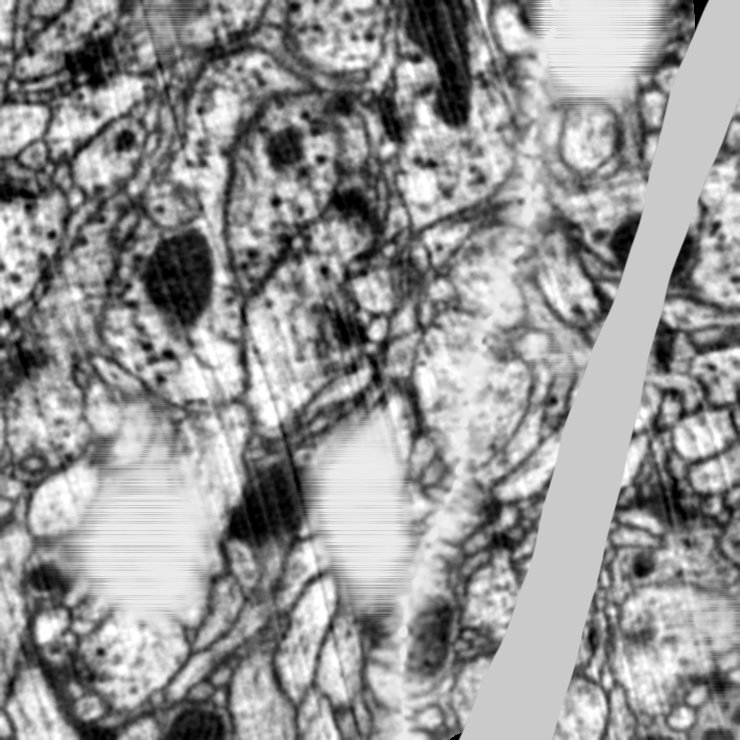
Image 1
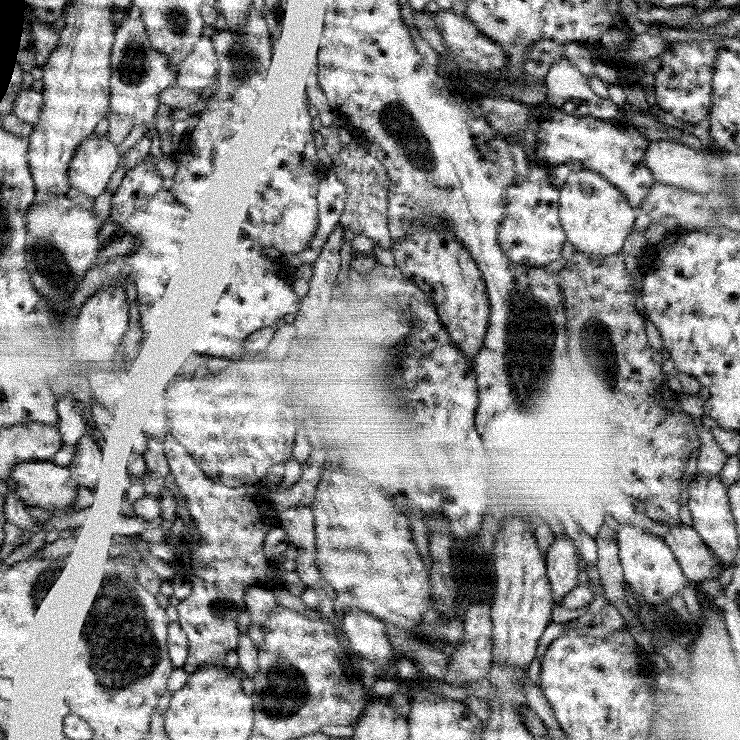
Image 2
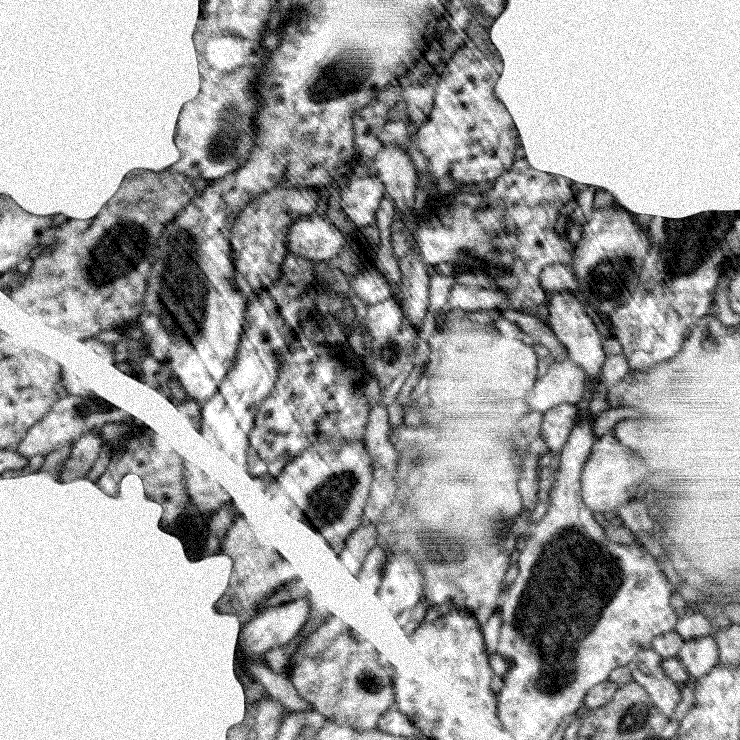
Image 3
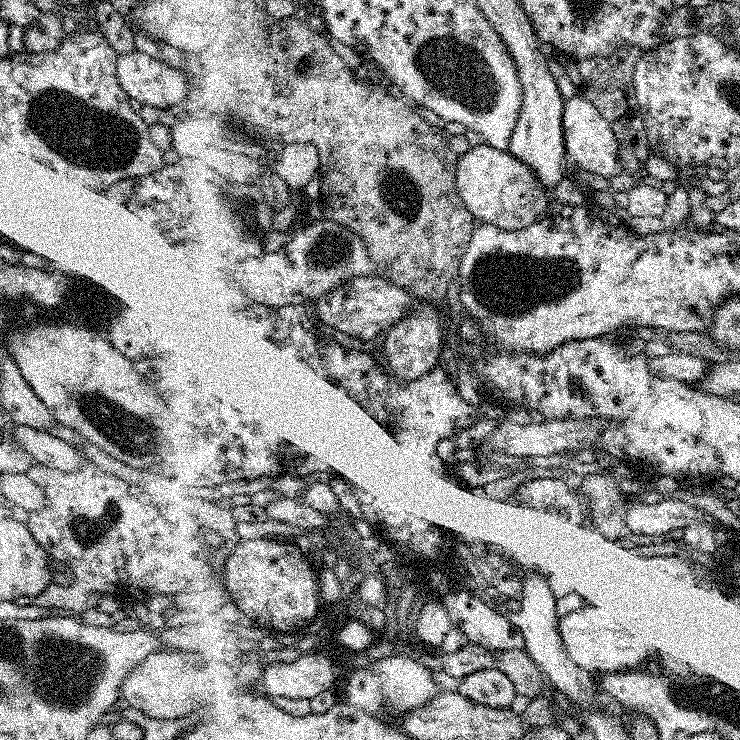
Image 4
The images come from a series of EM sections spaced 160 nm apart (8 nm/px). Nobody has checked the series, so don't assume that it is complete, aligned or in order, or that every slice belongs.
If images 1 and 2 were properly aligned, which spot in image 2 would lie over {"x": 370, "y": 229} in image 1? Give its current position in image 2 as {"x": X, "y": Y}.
{"x": 350, "y": 272}

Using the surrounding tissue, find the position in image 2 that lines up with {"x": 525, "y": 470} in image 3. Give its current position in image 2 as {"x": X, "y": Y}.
{"x": 167, "y": 519}

